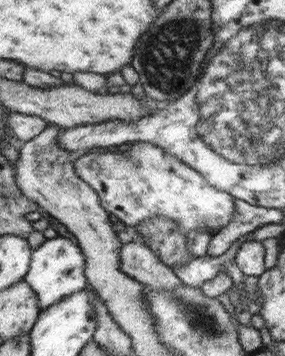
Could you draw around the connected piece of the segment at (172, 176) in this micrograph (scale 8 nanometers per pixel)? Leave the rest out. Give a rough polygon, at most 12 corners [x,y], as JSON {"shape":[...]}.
{"shape":[[156,144],[84,154],[109,214],[184,235],[233,220],[232,193]]}

